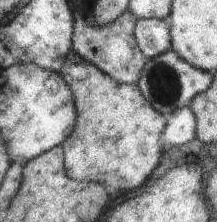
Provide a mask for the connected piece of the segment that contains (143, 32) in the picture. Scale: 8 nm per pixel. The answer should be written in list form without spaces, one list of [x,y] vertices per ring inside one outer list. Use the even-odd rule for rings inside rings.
[[[138,19],[135,38],[146,59],[164,55],[172,48],[171,24],[163,19]]]

